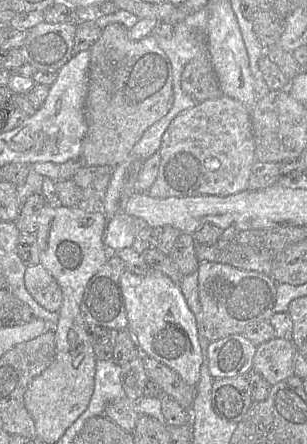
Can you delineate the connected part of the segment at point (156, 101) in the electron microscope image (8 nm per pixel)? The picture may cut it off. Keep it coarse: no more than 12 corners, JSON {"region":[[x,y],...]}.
{"region":[[153,34],[91,46],[84,166],[114,168],[173,105]]}

